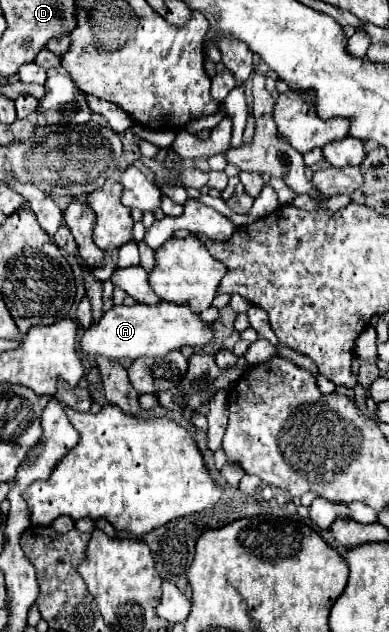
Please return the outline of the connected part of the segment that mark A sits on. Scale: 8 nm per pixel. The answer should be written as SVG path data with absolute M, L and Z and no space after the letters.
M160 302L156 306L134 304L134 306L112 306L102 314L98 322L92 322L90 328L80 336L80 348L86 356L96 358L104 356L110 360L120 358L162 358L172 350L180 350L182 346L204 346L212 338L210 326L206 326L196 312L192 312L184 304Z

